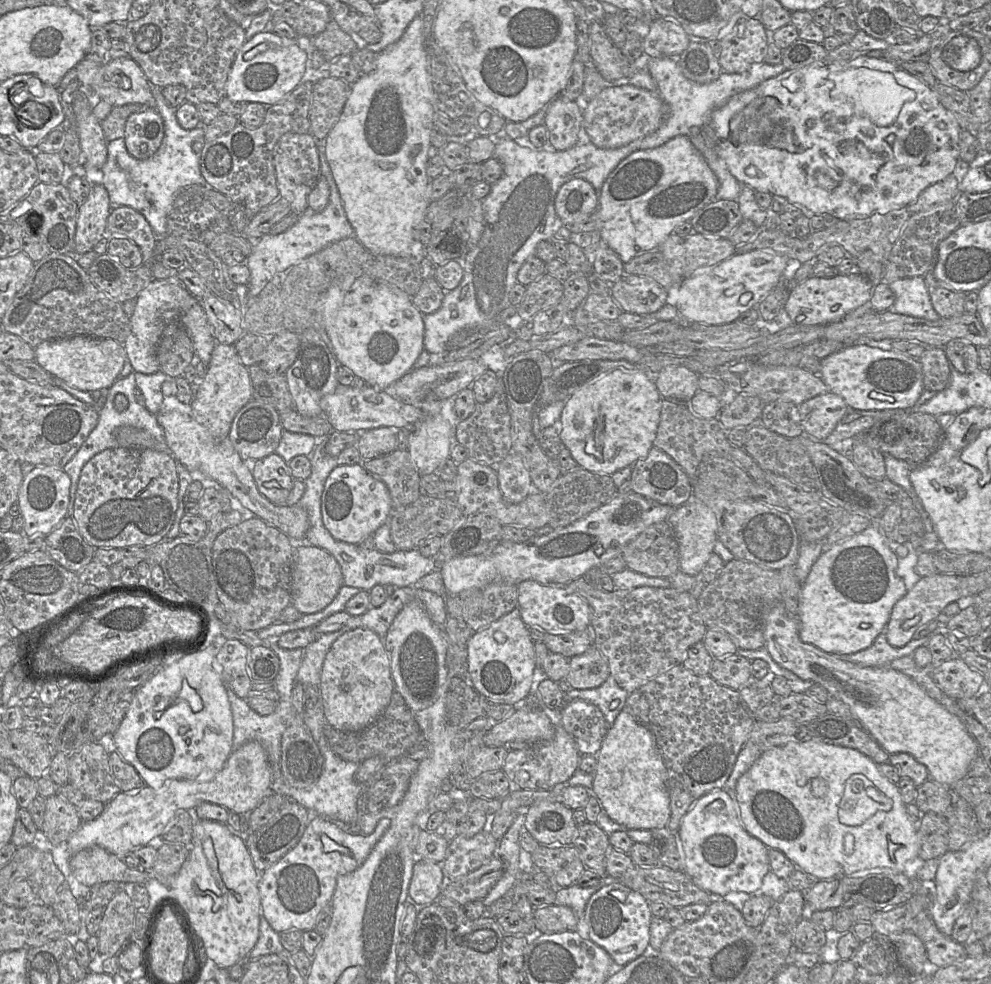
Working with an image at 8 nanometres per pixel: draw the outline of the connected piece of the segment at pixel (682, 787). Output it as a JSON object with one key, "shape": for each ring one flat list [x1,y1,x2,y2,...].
{"shape":[[682,664,667,669,629,693,623,709,653,734,667,770,670,793,670,818,667,827,677,831,685,814,700,797,725,787,737,757,753,729,754,716,746,707,738,690,719,684,709,674,698,676]]}

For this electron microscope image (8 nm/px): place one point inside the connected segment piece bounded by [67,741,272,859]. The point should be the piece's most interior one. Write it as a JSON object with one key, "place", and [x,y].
{"place":[133,819]}

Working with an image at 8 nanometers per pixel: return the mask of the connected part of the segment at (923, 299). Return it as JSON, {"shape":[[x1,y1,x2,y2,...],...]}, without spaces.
{"shape":[[924,277,899,278,888,285,895,295,895,302,889,310,931,321,940,318,931,303]]}

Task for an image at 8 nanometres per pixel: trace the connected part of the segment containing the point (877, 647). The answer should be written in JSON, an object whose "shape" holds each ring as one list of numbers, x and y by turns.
{"shape":[[882,632,877,636,870,647,854,654,838,656,863,667,888,666,892,661,904,656,909,656,913,654,917,648,926,645,929,637,930,636,927,636,919,640,911,639,905,646,897,648,888,643,885,632]]}

